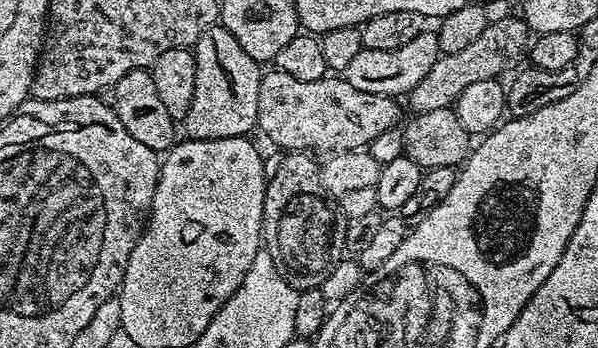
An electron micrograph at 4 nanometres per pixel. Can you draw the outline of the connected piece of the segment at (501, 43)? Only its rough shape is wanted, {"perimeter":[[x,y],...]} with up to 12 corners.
{"perimeter":[[522,17],[488,21],[461,52],[440,54],[409,95],[412,111],[454,107],[472,84],[524,57]]}

